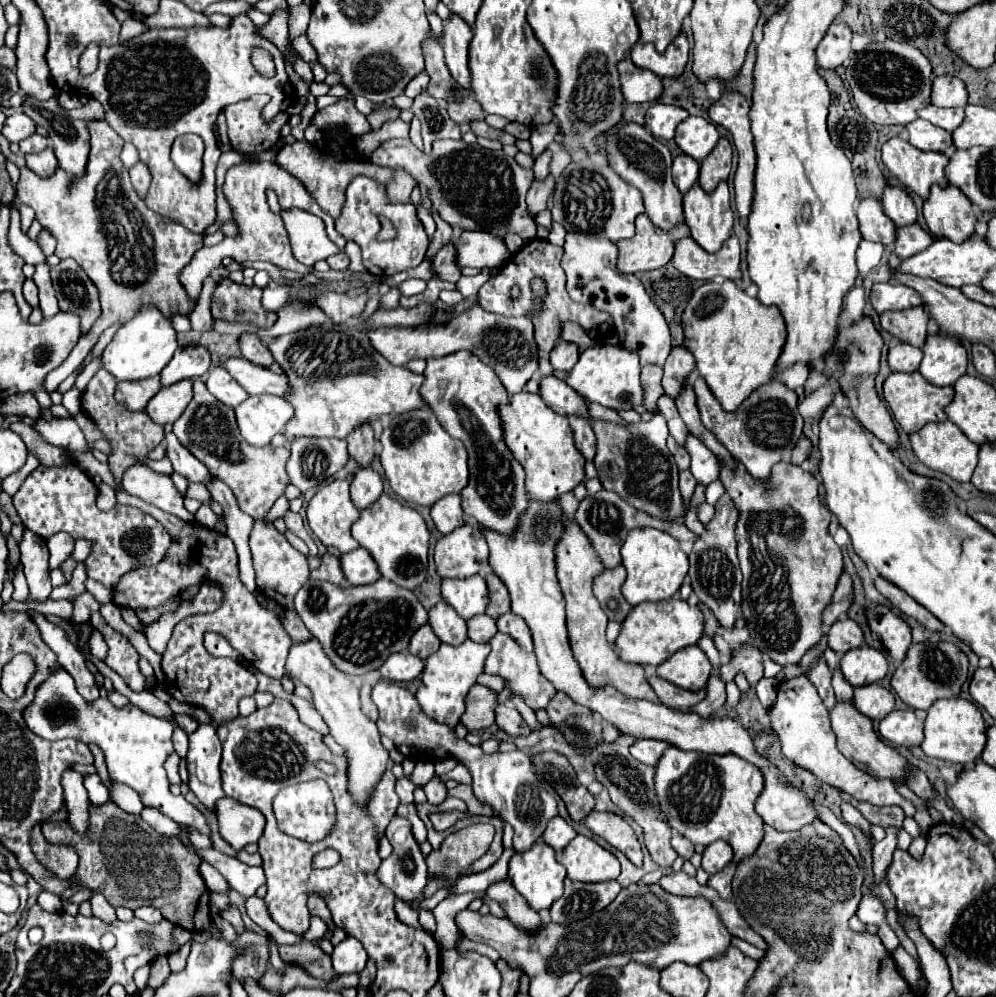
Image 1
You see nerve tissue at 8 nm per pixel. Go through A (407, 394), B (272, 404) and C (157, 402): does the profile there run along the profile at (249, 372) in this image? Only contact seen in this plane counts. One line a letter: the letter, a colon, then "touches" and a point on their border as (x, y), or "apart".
A: touches (289, 382)
B: touches (268, 393)
C: apart

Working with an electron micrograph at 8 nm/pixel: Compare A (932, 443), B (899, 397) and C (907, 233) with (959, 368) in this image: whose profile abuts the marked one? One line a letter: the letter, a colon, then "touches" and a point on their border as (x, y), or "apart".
A: apart
B: touches (930, 381)
C: apart

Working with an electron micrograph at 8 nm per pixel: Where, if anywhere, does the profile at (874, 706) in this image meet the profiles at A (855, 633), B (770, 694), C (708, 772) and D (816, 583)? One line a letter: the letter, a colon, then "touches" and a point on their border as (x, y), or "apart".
A: apart
B: apart
C: apart
D: apart

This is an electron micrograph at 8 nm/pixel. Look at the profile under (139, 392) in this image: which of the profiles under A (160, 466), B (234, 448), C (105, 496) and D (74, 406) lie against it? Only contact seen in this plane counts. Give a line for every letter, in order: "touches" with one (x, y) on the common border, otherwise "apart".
A: apart
B: apart
C: apart
D: apart

